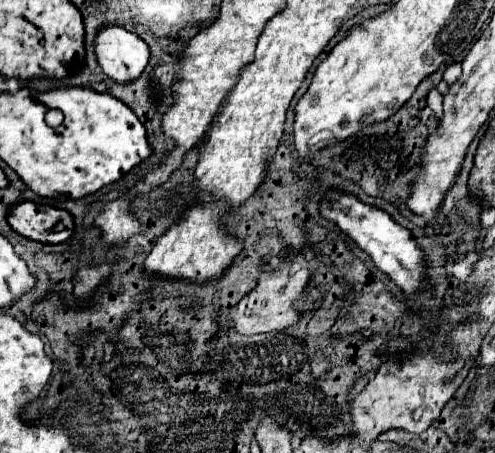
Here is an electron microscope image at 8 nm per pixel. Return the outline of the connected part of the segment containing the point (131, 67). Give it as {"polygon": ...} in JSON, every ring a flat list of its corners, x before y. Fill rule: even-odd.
{"polygon":[[104,27,96,37,96,55,102,71,116,83,132,83,150,61,150,47,124,27]]}

